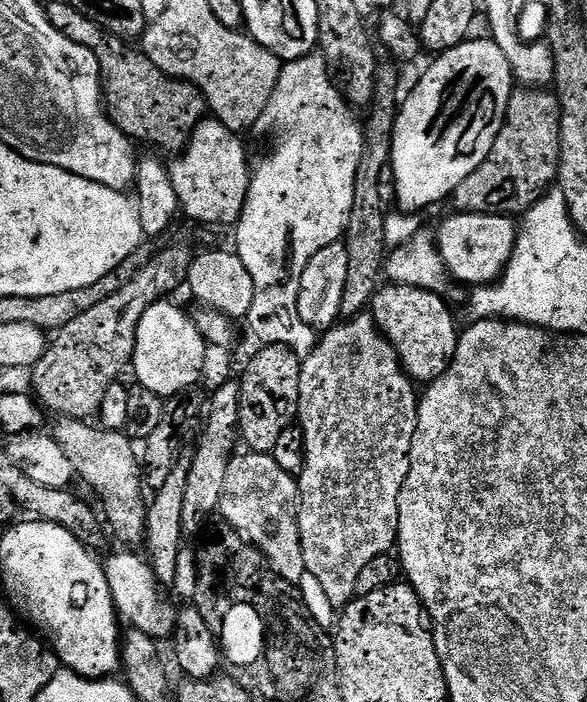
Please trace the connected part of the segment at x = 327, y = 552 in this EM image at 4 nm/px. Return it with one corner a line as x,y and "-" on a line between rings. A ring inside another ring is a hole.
371,314
354,316
337,323
327,329
319,337
316,348
309,356
303,357
300,365
300,381
298,390
300,391
300,414
298,423
300,429
304,431
306,438
306,462
302,474
298,477
300,498
299,517
301,528
302,558
304,559
304,571
314,574
322,586
326,598
330,598
330,606
337,610
342,610
347,604
351,604
356,599
356,587
358,586
358,574
362,574
362,569
371,562
393,551
396,544
396,531
398,530
398,494
402,494
402,482
406,482
406,474
410,470
410,450
414,442
414,430
418,426
418,388
406,375
404,367
400,364
398,354
394,346
376,324
376,320

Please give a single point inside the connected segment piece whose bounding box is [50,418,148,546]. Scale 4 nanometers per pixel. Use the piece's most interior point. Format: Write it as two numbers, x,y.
108,461

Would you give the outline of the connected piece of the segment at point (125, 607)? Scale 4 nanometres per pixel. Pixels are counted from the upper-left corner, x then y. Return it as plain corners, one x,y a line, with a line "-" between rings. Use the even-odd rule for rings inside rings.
128,550
120,552
104,562
104,573
110,585
111,597
114,598
117,615
131,627
142,630
155,640
168,639
175,633
178,610
176,606
163,600
160,585
147,561
140,555
130,554

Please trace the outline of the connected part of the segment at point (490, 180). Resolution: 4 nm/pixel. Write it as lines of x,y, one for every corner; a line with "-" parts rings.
517,87
490,154
454,193
457,209
487,216
523,214
557,183
560,174
560,101
551,91

